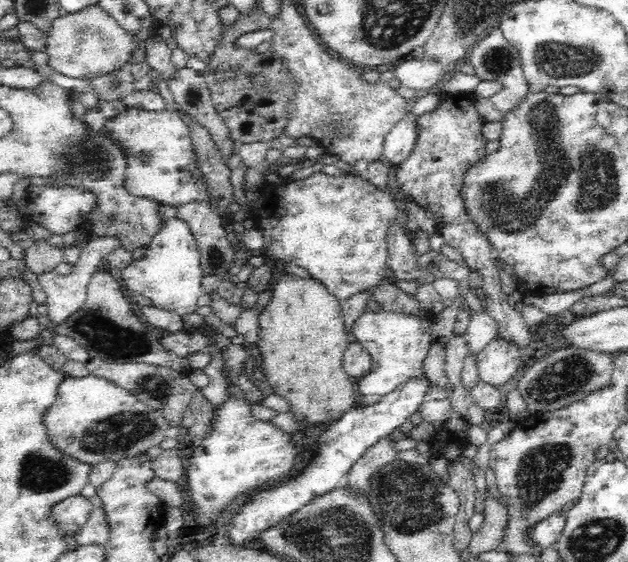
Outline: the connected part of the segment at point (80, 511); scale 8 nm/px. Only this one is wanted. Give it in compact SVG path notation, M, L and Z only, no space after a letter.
M78 494L53 505L49 516L56 524L57 531L68 538L68 535L78 533L80 527L86 523L87 513L90 513L91 507L90 499Z

